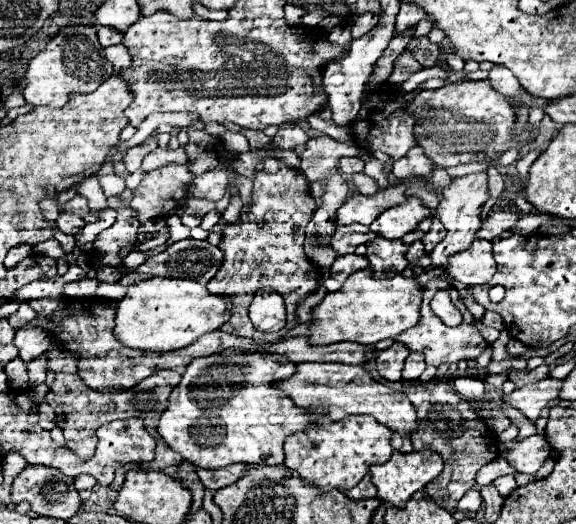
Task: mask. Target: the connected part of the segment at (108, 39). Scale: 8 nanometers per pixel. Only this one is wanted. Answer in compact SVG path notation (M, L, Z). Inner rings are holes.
M97 26L97 36L99 36L99 44L101 44L103 48L121 44L121 40L123 40L123 36L117 36L117 32L113 32L113 30L109 30L109 28L101 28L101 26Z

